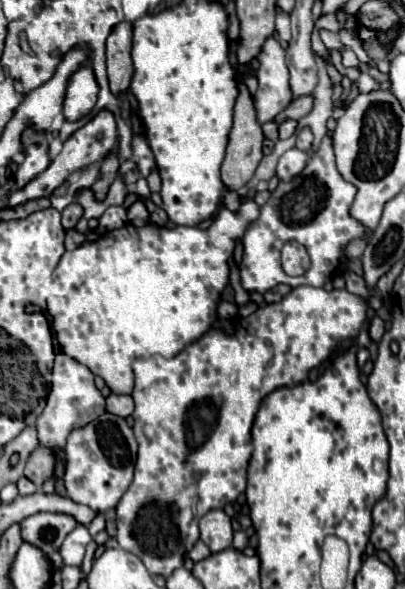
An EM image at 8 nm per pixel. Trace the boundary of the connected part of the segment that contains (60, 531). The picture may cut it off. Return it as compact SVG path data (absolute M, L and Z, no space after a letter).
M38 512L20 522L22 526L22 540L38 546L48 558L60 548L62 540L78 526L72 516L66 514L52 514L52 512Z

